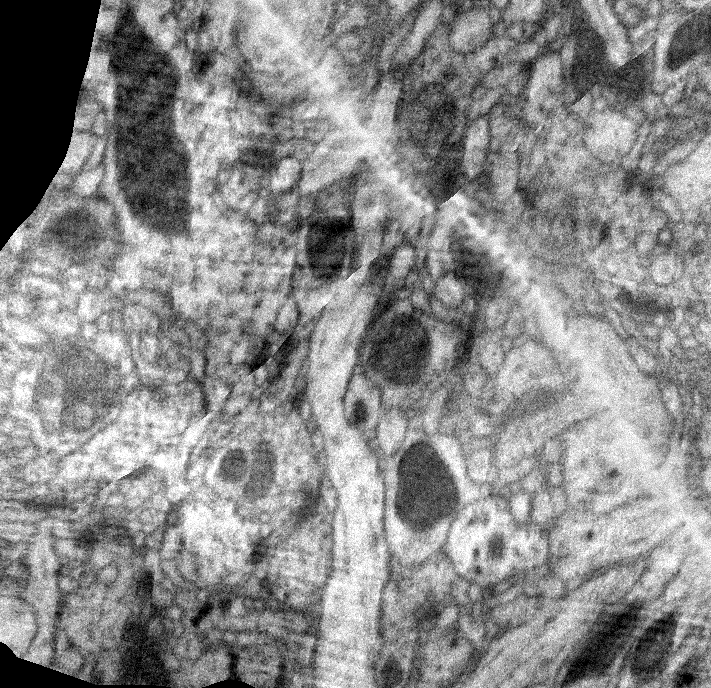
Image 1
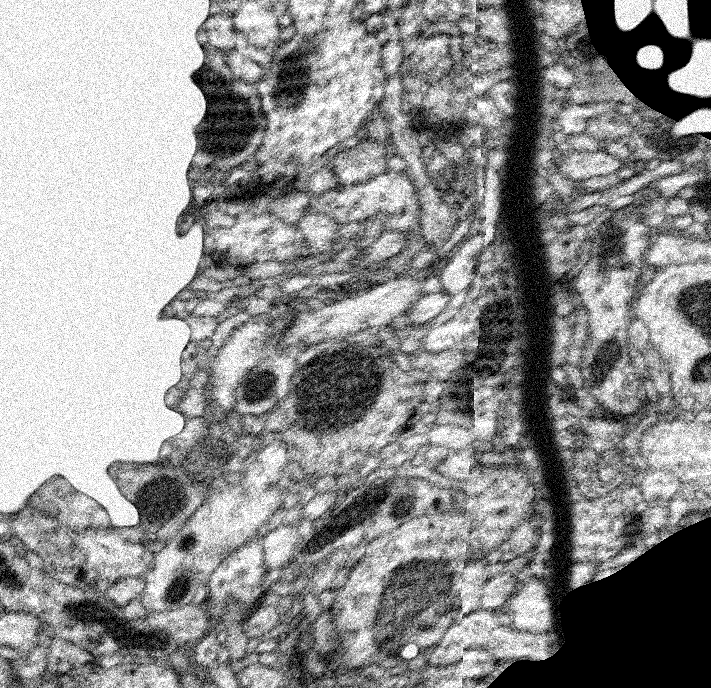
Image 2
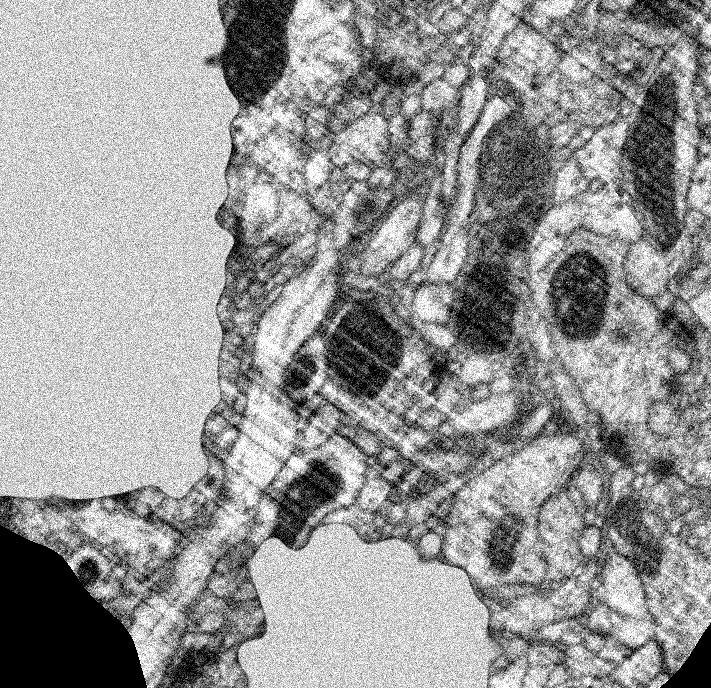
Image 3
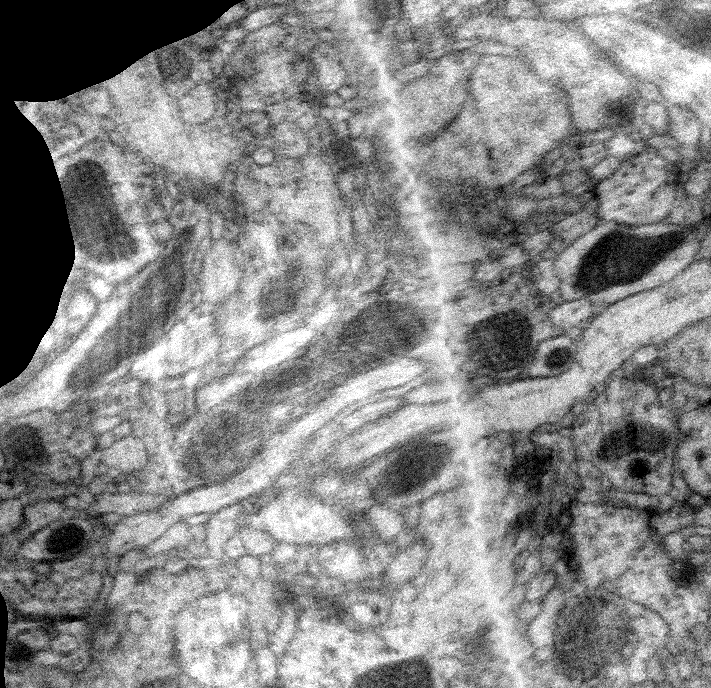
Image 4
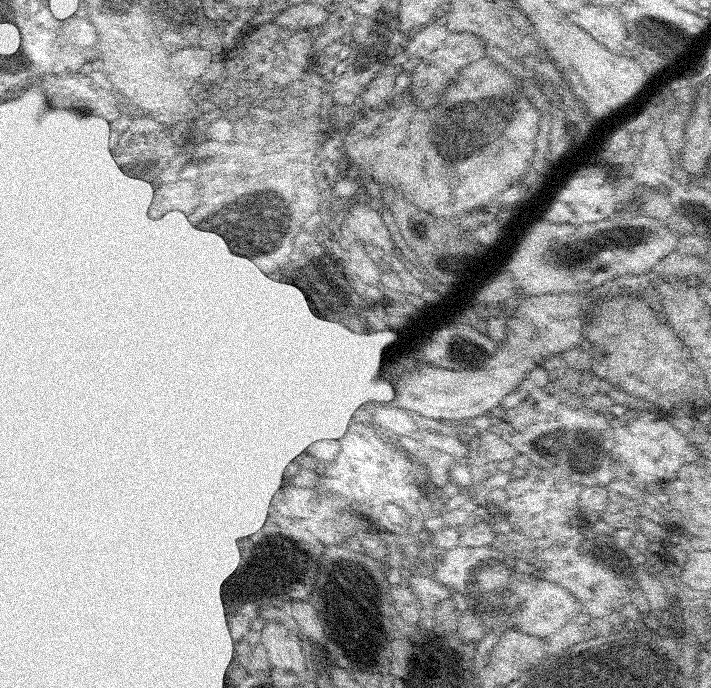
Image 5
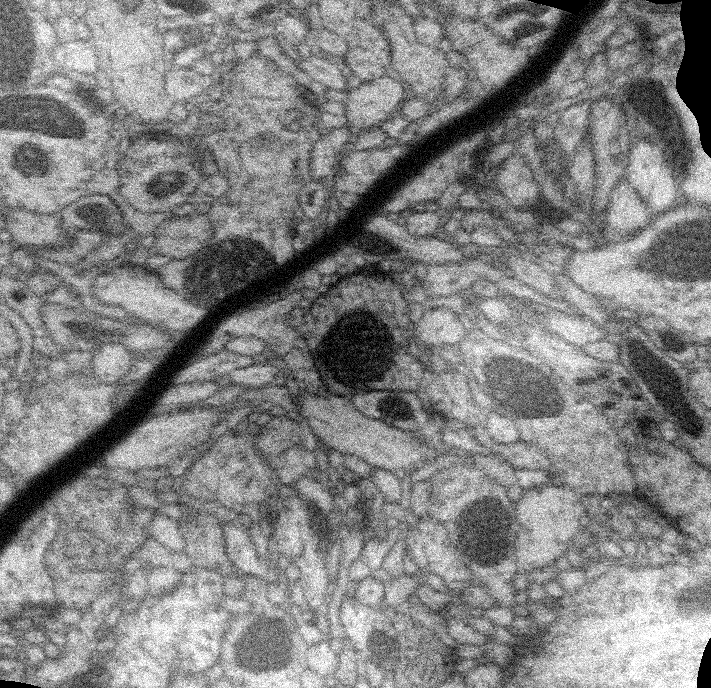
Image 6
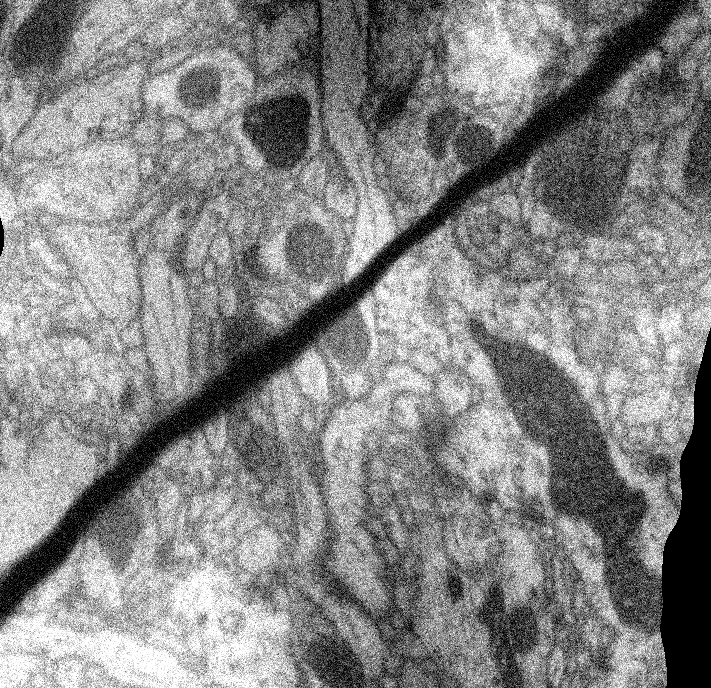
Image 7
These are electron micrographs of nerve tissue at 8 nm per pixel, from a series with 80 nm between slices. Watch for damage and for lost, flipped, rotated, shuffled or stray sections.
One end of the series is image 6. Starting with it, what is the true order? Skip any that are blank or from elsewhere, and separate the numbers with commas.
6, 2, 5, 3, 4, 1, 7

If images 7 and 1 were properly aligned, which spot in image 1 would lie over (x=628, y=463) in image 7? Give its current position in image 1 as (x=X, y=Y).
(x=99, y=92)

